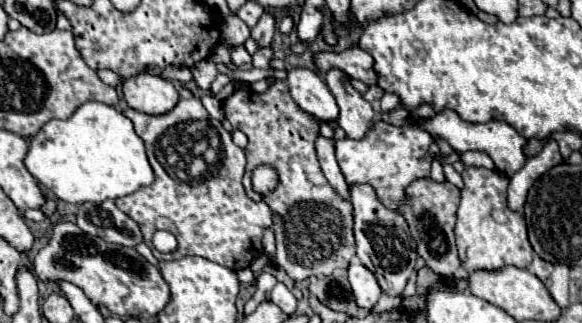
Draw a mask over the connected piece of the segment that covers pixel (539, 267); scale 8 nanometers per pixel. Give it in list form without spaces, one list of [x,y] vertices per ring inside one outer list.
[[[533,257],[533,261],[531,261],[531,265],[527,267],[527,271],[529,273],[533,273],[533,275],[537,275],[541,281],[545,281],[551,273],[553,273],[553,265],[551,263],[547,263],[547,261],[543,261],[541,257]]]

